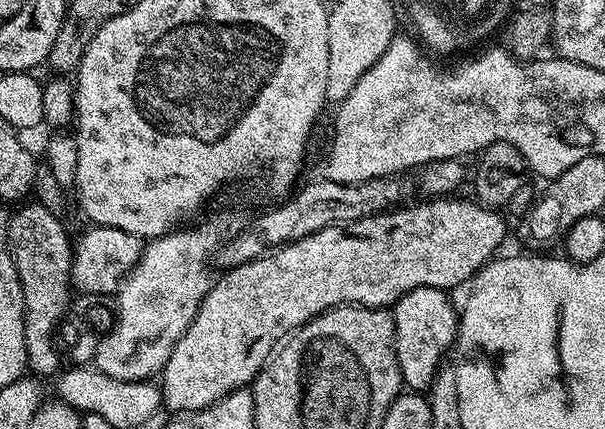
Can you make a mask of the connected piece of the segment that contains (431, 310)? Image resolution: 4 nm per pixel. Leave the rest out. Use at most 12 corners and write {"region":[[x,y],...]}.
{"region":[[440,287],[393,304],[402,382],[429,388],[455,346],[459,312]]}

